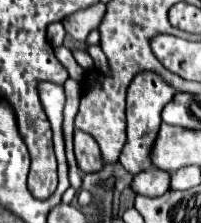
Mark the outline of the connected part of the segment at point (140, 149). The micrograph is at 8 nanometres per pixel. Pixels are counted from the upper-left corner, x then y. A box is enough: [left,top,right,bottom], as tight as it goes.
[119,71,175,175]

